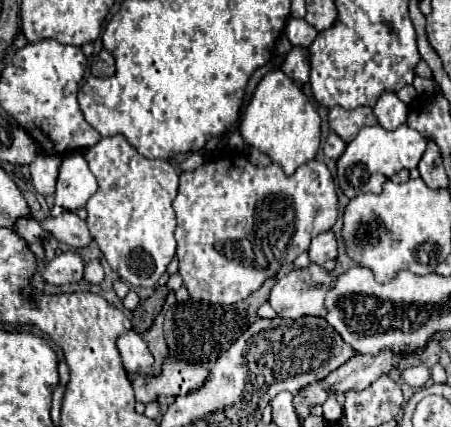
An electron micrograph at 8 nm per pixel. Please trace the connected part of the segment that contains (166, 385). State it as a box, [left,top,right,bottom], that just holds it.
[133,360,209,402]

